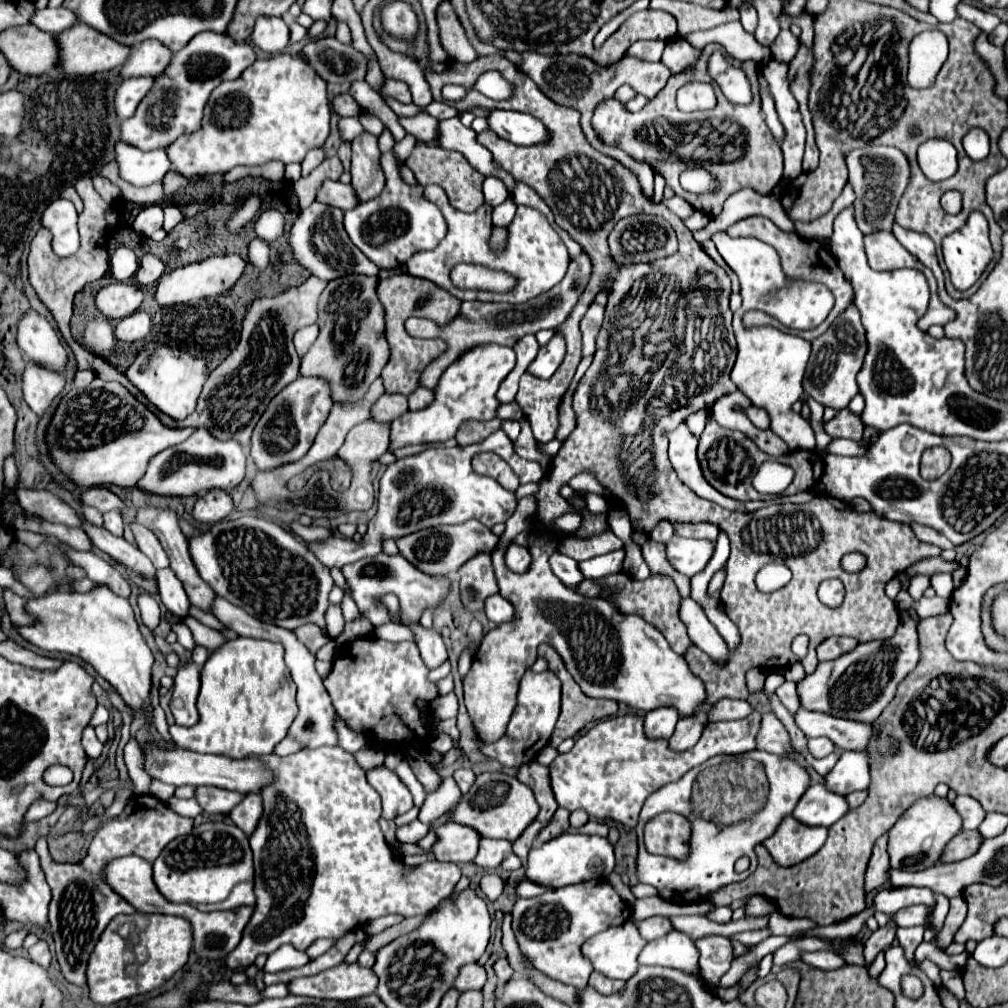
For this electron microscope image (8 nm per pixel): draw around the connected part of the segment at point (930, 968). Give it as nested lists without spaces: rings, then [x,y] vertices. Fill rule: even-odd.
[[[915,959],[915,963],[927,973],[927,977],[933,981],[933,985],[935,987],[941,987],[941,977],[939,977],[939,967],[933,963],[933,961],[929,961],[929,959],[925,959],[925,961],[919,961],[919,959]]]

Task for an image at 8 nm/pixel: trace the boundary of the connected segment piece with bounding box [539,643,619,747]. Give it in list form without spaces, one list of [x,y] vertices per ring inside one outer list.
[[[541,643],[539,647],[539,655],[545,657],[549,661],[549,669],[559,677],[559,681],[563,683],[563,695],[561,695],[561,711],[559,715],[559,721],[555,725],[555,731],[551,735],[551,741],[549,745],[551,747],[557,747],[561,741],[565,741],[567,737],[575,737],[583,727],[589,725],[591,721],[597,721],[597,719],[605,719],[605,717],[611,717],[619,711],[619,703],[613,701],[613,699],[589,699],[583,695],[581,687],[575,683],[575,679],[569,675],[563,659],[557,655],[557,651],[553,651],[553,647],[549,643]]]

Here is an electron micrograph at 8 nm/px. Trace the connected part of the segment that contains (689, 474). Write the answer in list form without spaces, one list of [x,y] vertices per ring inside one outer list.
[[[681,423],[669,435],[669,461],[671,461],[677,477],[693,493],[729,509],[729,511],[751,513],[751,511],[757,511],[757,509],[769,505],[769,501],[735,501],[731,497],[721,495],[715,487],[711,487],[701,473],[701,467],[699,467],[699,461],[697,461],[697,437],[689,431],[687,423]]]

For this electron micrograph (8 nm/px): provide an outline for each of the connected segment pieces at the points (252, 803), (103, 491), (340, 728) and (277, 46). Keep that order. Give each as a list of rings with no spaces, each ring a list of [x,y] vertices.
[[[253,793],[245,795],[245,799],[241,799],[241,803],[237,807],[233,807],[229,817],[233,819],[233,823],[237,827],[241,827],[247,835],[251,835],[261,817],[261,797],[253,795]]]
[[[91,487],[87,489],[83,495],[81,495],[81,501],[87,503],[87,505],[93,505],[97,507],[101,513],[105,511],[111,511],[111,509],[125,509],[125,501],[115,495],[113,491],[109,491],[107,487]]]
[[[337,717],[337,733],[339,733],[339,747],[343,747],[345,751],[349,751],[351,755],[355,755],[363,745],[365,745],[365,735],[357,735],[353,733],[341,717]]]
[[[261,17],[261,19],[257,19],[257,23],[253,27],[251,41],[263,53],[277,55],[289,43],[289,27],[279,17]]]

